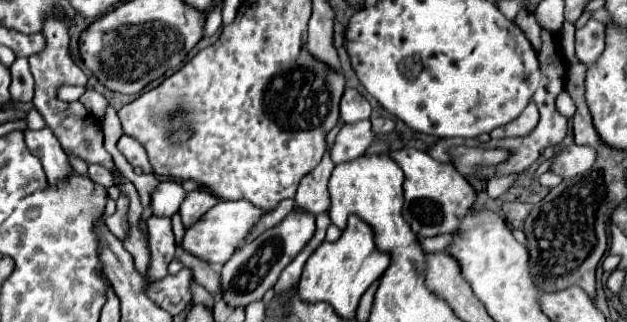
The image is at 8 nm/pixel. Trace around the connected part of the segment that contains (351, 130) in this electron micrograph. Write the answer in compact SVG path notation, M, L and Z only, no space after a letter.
M370 121L344 125L334 139L334 147L330 147L330 157L334 159L334 165L342 161L352 161L360 157L372 143L374 143L374 133Z

